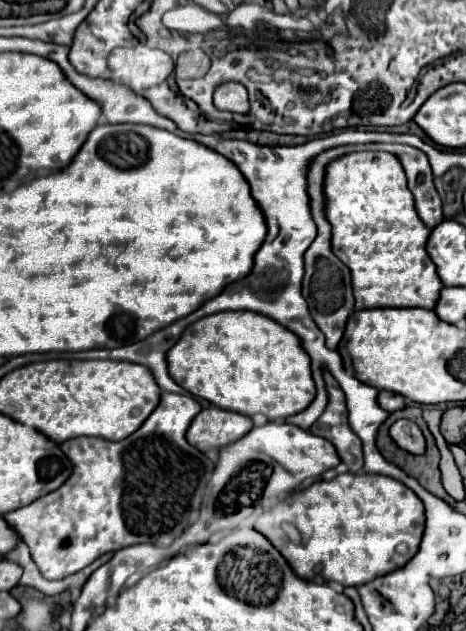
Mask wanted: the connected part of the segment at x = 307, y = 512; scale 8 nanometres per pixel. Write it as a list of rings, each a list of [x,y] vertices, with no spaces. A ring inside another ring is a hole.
[[[339,474],[333,480],[319,480],[301,492],[279,502],[273,510],[261,514],[255,522],[255,530],[261,530],[283,552],[295,574],[303,580],[323,578],[335,580],[343,586],[363,586],[379,576],[403,568],[419,550],[425,530],[423,502],[401,482],[381,474]],[[281,522],[291,522],[301,534],[301,544],[293,544],[281,530]]]

